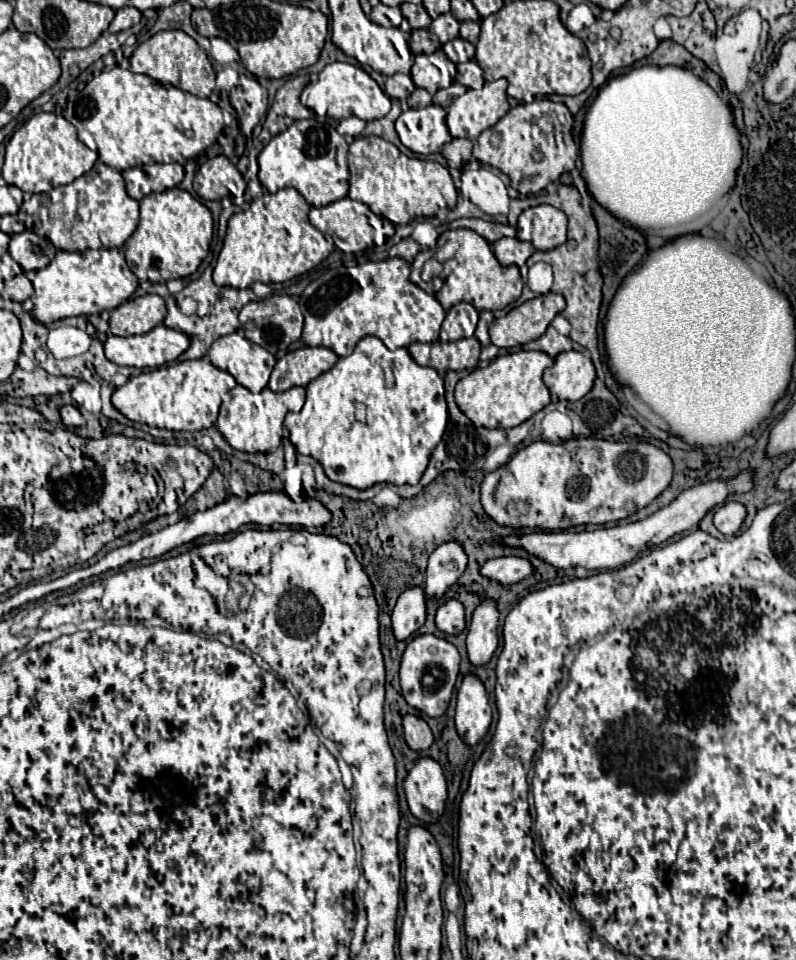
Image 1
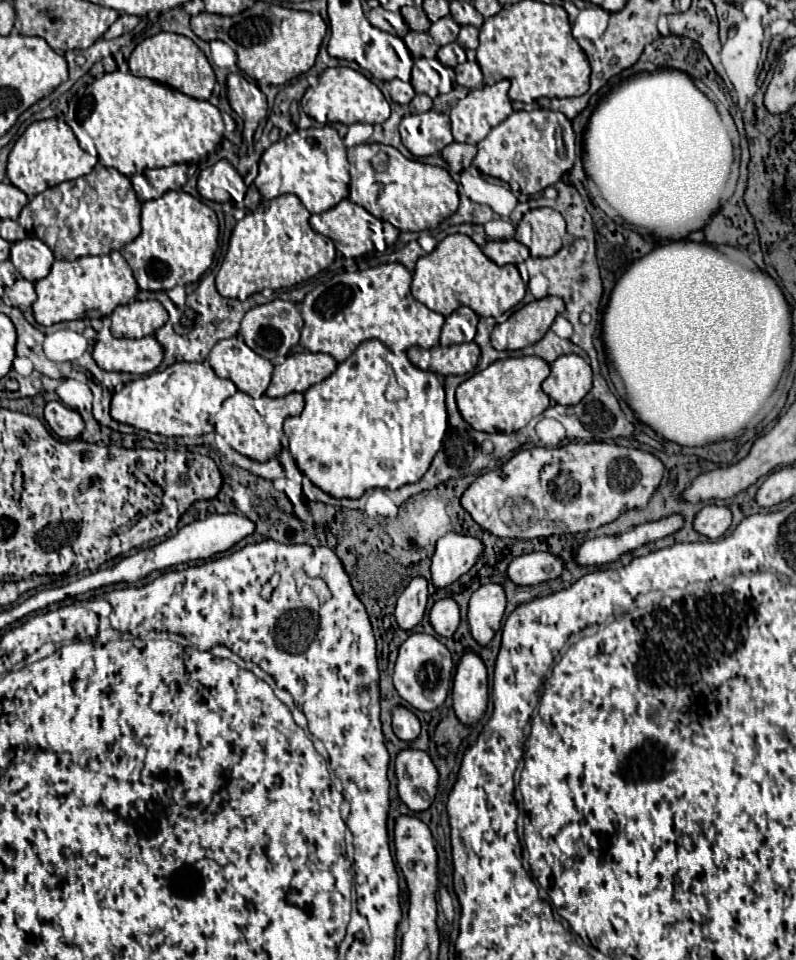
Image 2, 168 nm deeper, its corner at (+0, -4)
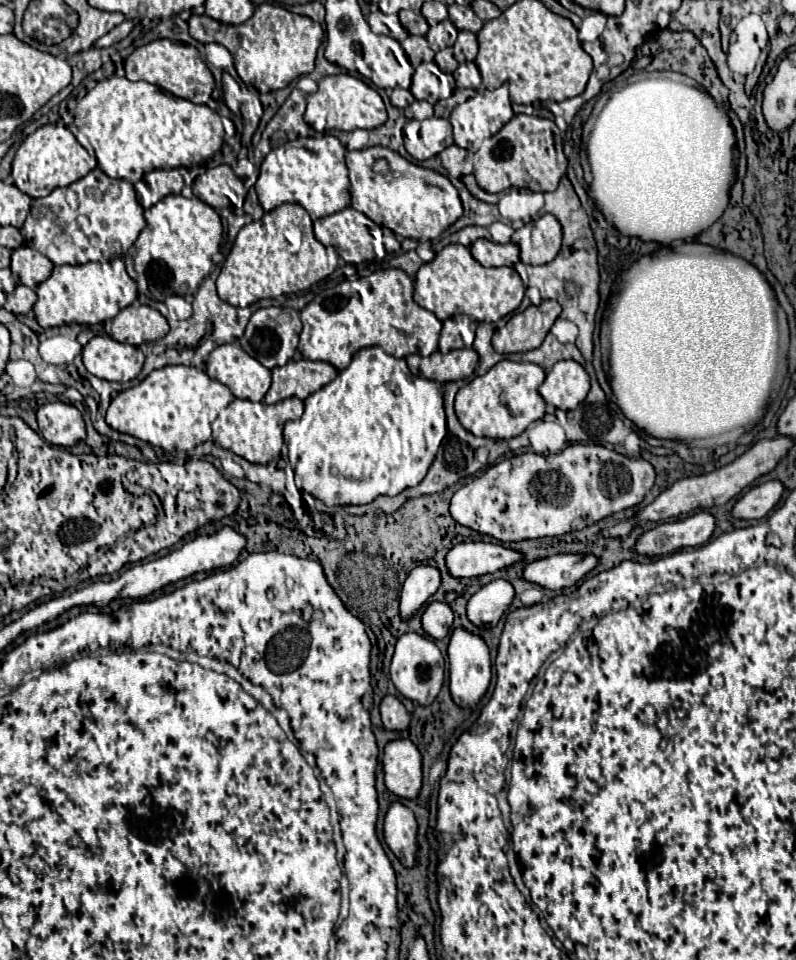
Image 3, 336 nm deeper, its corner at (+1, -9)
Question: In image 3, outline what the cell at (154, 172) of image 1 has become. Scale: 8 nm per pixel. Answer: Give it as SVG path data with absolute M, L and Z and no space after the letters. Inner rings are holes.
M154 170L134 184L134 188L142 207L148 209L168 194L180 194L184 185L179 170Z

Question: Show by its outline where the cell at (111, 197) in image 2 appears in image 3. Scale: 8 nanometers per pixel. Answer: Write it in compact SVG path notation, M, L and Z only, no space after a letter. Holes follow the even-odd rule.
M94 168L70 186L32 200L30 214L20 232L24 232L26 246L38 250L54 264L86 264L122 258L144 226L144 208L136 198L134 186Z

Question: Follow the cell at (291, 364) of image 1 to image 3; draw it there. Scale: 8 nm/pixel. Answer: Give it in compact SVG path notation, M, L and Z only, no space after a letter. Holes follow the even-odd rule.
M290 360L284 366L272 370L272 386L264 398L266 404L276 404L290 396L306 400L310 394L334 380L338 370L328 362Z

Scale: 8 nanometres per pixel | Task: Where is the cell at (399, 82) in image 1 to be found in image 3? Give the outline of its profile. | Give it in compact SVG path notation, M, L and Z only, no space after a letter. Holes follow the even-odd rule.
M394 88L392 94L390 94L390 102L392 102L392 106L396 106L396 108L406 108L408 104L412 104L412 100L414 100L414 96L412 96L410 90Z

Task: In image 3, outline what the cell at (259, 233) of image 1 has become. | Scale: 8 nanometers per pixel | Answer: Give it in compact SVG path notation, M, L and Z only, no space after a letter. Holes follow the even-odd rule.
M282 204L282 206L274 208L272 212L266 212L264 220L252 222L238 232L236 242L234 242L234 246L232 246L232 250L230 250L224 266L222 266L222 272L216 280L218 296L232 306L246 308L246 306L250 306L250 304L254 304L256 300L262 300L262 298L276 298L276 296L284 294L291 295L303 292L309 289L312 284L324 280L328 274L332 274L338 267L339 255L336 250L331 246L322 246L314 238L312 220L300 204ZM282 280L298 280L298 288L288 286L288 282L282 286Z

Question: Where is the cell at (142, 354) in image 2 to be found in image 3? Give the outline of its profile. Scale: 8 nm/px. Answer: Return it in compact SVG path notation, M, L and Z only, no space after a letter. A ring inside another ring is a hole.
M94 336L82 348L82 362L96 378L128 382L140 374L144 352L138 346L116 342L110 336Z

